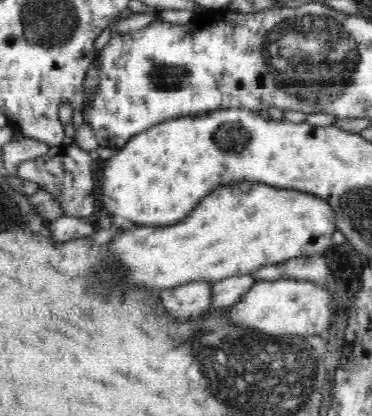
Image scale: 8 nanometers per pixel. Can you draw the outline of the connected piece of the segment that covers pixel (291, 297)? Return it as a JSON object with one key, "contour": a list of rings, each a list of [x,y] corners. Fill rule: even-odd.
{"contour":[[[279,279],[274,281],[254,281],[253,286],[243,294],[242,299],[229,309],[233,324],[283,336],[287,334],[319,334],[331,326],[333,314],[329,314],[333,292],[317,286],[317,281]]]}

